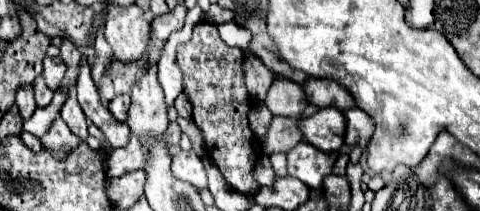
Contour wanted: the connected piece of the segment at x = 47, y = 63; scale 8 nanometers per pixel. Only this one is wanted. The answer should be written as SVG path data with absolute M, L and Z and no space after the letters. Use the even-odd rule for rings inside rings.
M50 56L44 58L44 72L42 72L42 76L44 76L46 84L48 84L52 90L58 88L58 84L60 84L60 80L64 78L66 70L68 70L68 68L66 68L66 64L62 62L62 58L50 58Z

